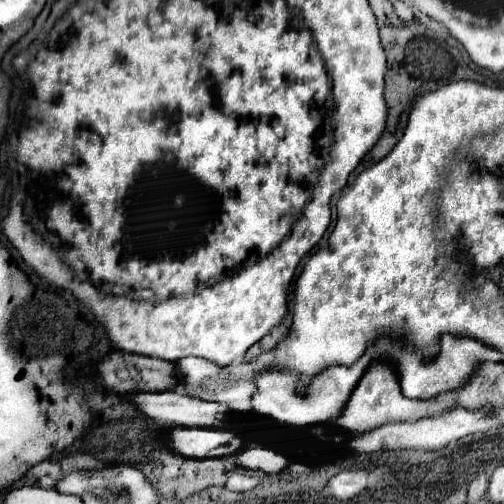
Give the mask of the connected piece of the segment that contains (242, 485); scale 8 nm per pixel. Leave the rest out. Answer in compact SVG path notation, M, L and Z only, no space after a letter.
M233 473L233 475L227 479L227 483L225 483L225 487L227 487L229 491L249 491L249 489L253 489L255 485L257 485L257 477L247 475L247 473Z

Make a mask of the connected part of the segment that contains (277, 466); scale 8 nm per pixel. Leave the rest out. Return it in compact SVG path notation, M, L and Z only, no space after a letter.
M241 449L233 455L235 463L243 469L259 469L259 471L265 471L265 473L277 473L281 471L285 465L287 465L287 459L275 451L269 451L269 449Z

